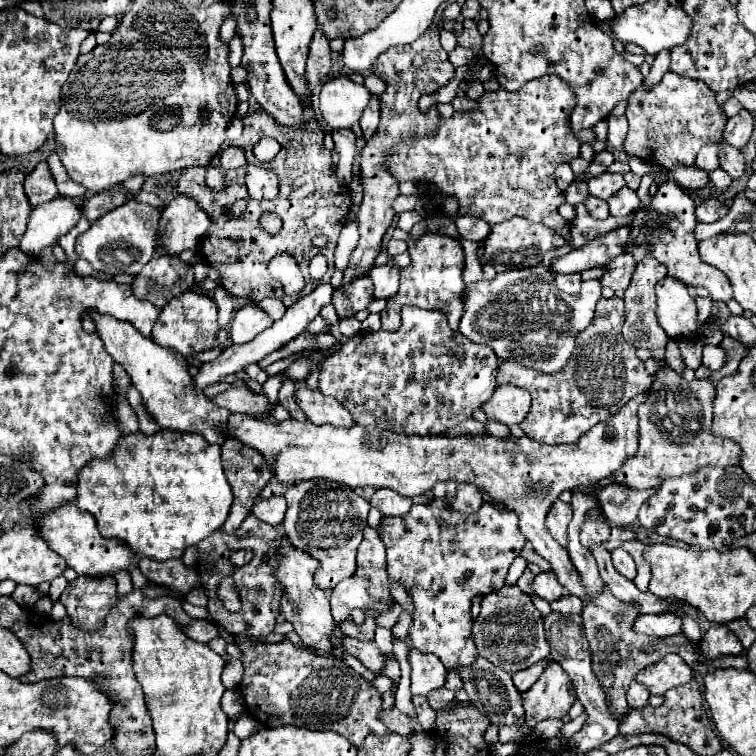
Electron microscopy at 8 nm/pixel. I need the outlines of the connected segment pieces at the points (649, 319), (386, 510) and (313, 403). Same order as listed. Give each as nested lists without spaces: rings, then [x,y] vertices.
[[[644,258],[644,262],[638,262],[636,272],[632,276],[632,282],[630,282],[630,286],[626,288],[626,294],[624,294],[626,324],[622,328],[622,336],[628,338],[628,342],[632,346],[636,346],[636,348],[648,348],[658,362],[664,362],[664,352],[666,352],[668,336],[666,336],[664,330],[660,330],[660,324],[658,324],[658,318],[656,318],[656,294],[654,294],[654,286],[664,276],[666,276],[664,264],[656,262],[654,258]]]
[[[376,490],[370,504],[374,508],[378,508],[382,516],[404,516],[410,510],[412,500],[400,496],[392,490]]]
[[[298,384],[296,390],[296,402],[302,408],[302,412],[308,416],[310,422],[314,424],[332,424],[338,428],[352,428],[356,422],[352,414],[338,404],[334,398],[324,396],[320,390],[312,392],[304,384]]]

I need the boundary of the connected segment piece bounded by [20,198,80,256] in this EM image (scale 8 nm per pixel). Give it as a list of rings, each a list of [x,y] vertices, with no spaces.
[[[56,198],[44,206],[36,206],[28,218],[28,228],[22,236],[20,250],[38,256],[44,248],[64,236],[78,222],[78,218],[80,208],[68,198]]]

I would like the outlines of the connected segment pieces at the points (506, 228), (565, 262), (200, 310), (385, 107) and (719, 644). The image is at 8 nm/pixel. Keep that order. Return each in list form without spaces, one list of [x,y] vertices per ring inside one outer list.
[[[510,218],[508,222],[496,224],[488,238],[486,238],[486,250],[482,256],[484,264],[492,264],[496,268],[496,272],[504,272],[504,270],[512,270],[512,268],[530,268],[542,262],[544,254],[552,248],[560,248],[564,246],[564,240],[550,228],[542,226],[542,224],[532,224],[526,218]]]
[[[616,228],[610,234],[568,252],[566,256],[554,258],[550,262],[550,268],[554,274],[572,274],[596,266],[606,266],[612,258],[626,252],[624,246],[628,246],[630,242],[630,232],[630,228]]]
[[[186,290],[184,294],[166,302],[166,306],[162,308],[162,312],[154,324],[152,338],[156,344],[160,344],[164,348],[172,348],[186,358],[192,358],[192,354],[210,350],[214,346],[216,334],[218,334],[216,314],[218,314],[218,308],[212,298],[208,298],[206,294],[198,294],[194,290]]]
[[[432,22],[432,26],[412,44],[392,47],[387,52],[380,54],[380,58],[376,58],[374,74],[386,82],[386,90],[384,90],[384,94],[380,94],[382,120],[380,120],[380,126],[376,128],[376,134],[372,138],[368,138],[366,146],[362,148],[362,174],[360,174],[360,178],[362,178],[362,186],[364,186],[364,200],[362,200],[360,214],[358,214],[360,240],[358,240],[358,246],[354,248],[354,252],[350,254],[350,262],[348,262],[348,268],[344,270],[344,278],[342,278],[340,286],[344,286],[344,282],[354,282],[356,278],[360,278],[360,274],[368,274],[368,270],[374,266],[374,260],[376,260],[380,246],[382,246],[382,238],[394,218],[392,202],[400,194],[398,182],[382,168],[382,164],[384,164],[386,156],[394,150],[394,146],[398,142],[402,142],[404,138],[408,138],[408,134],[428,134],[438,126],[440,114],[438,114],[436,106],[432,106],[428,110],[428,114],[422,114],[418,110],[418,98],[440,90],[444,84],[448,84],[454,78],[454,72],[456,70],[450,64],[446,50],[440,46],[436,22]]]
[[[714,624],[704,634],[704,638],[700,640],[700,650],[710,660],[720,658],[720,656],[740,656],[744,652],[738,638],[724,624],[722,626]]]

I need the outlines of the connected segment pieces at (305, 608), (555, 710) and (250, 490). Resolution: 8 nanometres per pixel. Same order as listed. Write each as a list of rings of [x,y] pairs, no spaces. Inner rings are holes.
[[[286,538],[282,540],[278,558],[280,558],[280,566],[276,568],[276,578],[286,586],[284,600],[282,600],[282,614],[294,626],[294,630],[300,636],[304,646],[312,648],[316,656],[324,656],[324,658],[332,656],[332,652],[334,652],[332,628],[336,626],[334,618],[330,614],[330,600],[328,600],[332,590],[320,590],[314,586],[314,572],[318,570],[318,562],[314,558],[310,558],[306,552],[292,548]]]
[[[550,662],[536,684],[532,684],[532,688],[522,694],[526,724],[530,728],[546,718],[568,716],[572,704],[574,696],[570,694],[570,678],[558,662]]]
[[[224,446],[222,448],[222,466],[224,466],[224,474],[228,478],[228,484],[232,488],[232,494],[234,494],[228,522],[224,522],[222,528],[226,532],[234,532],[246,520],[246,516],[252,512],[252,506],[260,498],[262,488],[270,482],[272,468],[268,468],[268,464],[264,462],[264,456],[250,446]]]

